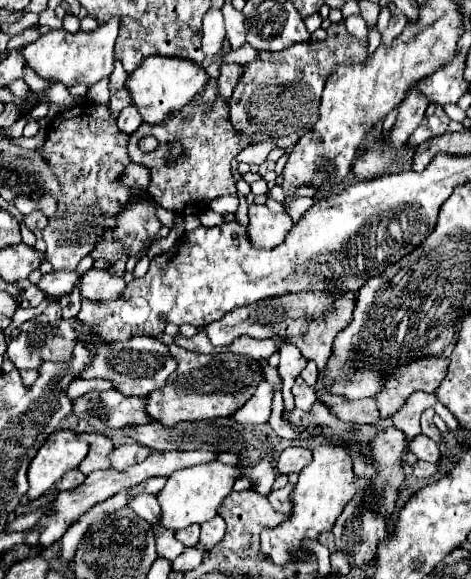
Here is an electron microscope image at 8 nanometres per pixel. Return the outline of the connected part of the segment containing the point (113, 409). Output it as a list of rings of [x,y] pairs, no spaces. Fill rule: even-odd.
[[[105,390],[105,392],[89,392],[73,400],[73,412],[97,432],[105,432],[105,430],[121,430],[123,426],[131,426],[131,424],[147,424],[147,420],[151,418],[147,418],[147,410],[143,408],[143,404],[145,398],[123,396],[119,390]]]

